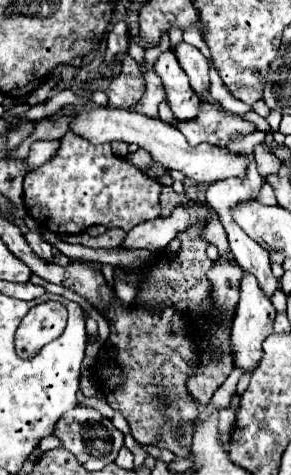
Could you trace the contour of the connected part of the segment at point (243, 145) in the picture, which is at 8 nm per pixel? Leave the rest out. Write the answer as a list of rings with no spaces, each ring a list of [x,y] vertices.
[[[253,132],[247,136],[241,136],[239,140],[231,140],[231,144],[227,146],[231,152],[243,152],[245,156],[251,156],[251,150],[255,144],[261,144],[265,140],[263,132]]]

